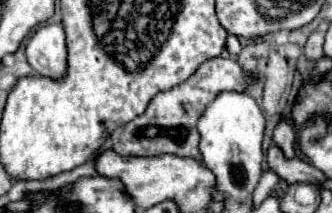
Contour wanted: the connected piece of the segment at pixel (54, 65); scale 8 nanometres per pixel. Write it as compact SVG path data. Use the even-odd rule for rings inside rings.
M62 24L40 26L26 44L26 58L34 72L62 78L66 72L66 42Z

